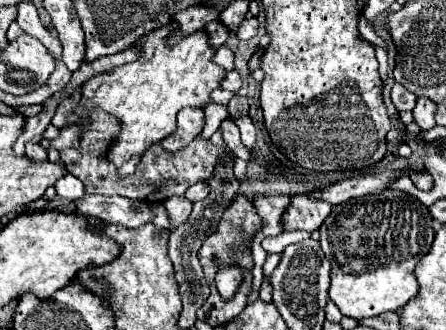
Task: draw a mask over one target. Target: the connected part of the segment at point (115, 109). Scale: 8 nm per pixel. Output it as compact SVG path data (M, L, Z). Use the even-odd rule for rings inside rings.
M169 23L169 25L165 25L165 27L161 27L161 29L155 29L155 31L151 31L149 35L145 35L143 39L143 55L141 55L141 59L139 61L135 61L135 63L127 63L127 65L121 65L121 67L117 67L117 69L113 69L109 73L102 73L101 75L97 75L91 78L83 85L83 94L84 87L86 87L86 97L73 109L73 113L81 119L79 123L69 123L69 125L65 125L61 131L59 131L59 137L55 137L55 139L41 139L41 145L49 151L49 149L55 149L55 151L63 151L63 149L71 149L71 147L75 147L75 149L79 149L81 147L81 135L83 135L83 131L85 131L85 121L87 119L91 119L91 111L95 111L95 109L101 109L101 111L107 111L107 113L111 113L117 121L119 121L119 133L113 137L113 141L111 141L111 145L109 145L109 149L107 149L107 161L111 161L115 167L117 167L117 173L119 173L119 177L129 177L133 171L135 171L135 165L139 163L139 157L145 153L145 149L149 149L153 143L159 143L159 141L163 141L167 135L171 135L175 129L177 129L177 121L175 121L175 115L183 109L183 107L193 107L193 109L203 109L203 107L207 107L209 103L213 103L211 101L211 93L215 91L215 89L221 89L221 79L223 79L223 75L225 75L225 69L221 69L219 65L215 65L213 61L211 61L211 57L213 57L213 49L209 47L209 43L207 43L207 37L205 37L205 33L203 31L197 31L197 33L193 33L193 35L187 35L187 37L183 37L175 47L165 47L165 37L169 35L173 31L173 25Z

